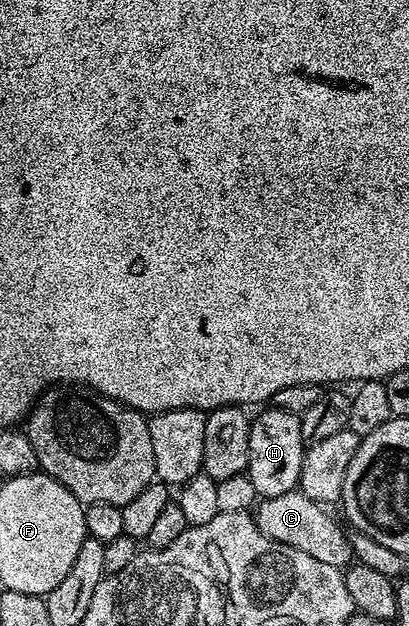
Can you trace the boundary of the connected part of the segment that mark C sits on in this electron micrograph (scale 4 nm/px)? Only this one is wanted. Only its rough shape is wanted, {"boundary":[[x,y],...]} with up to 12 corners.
{"boundary":[[299,491],[263,498],[258,529],[343,571],[349,534]]}

